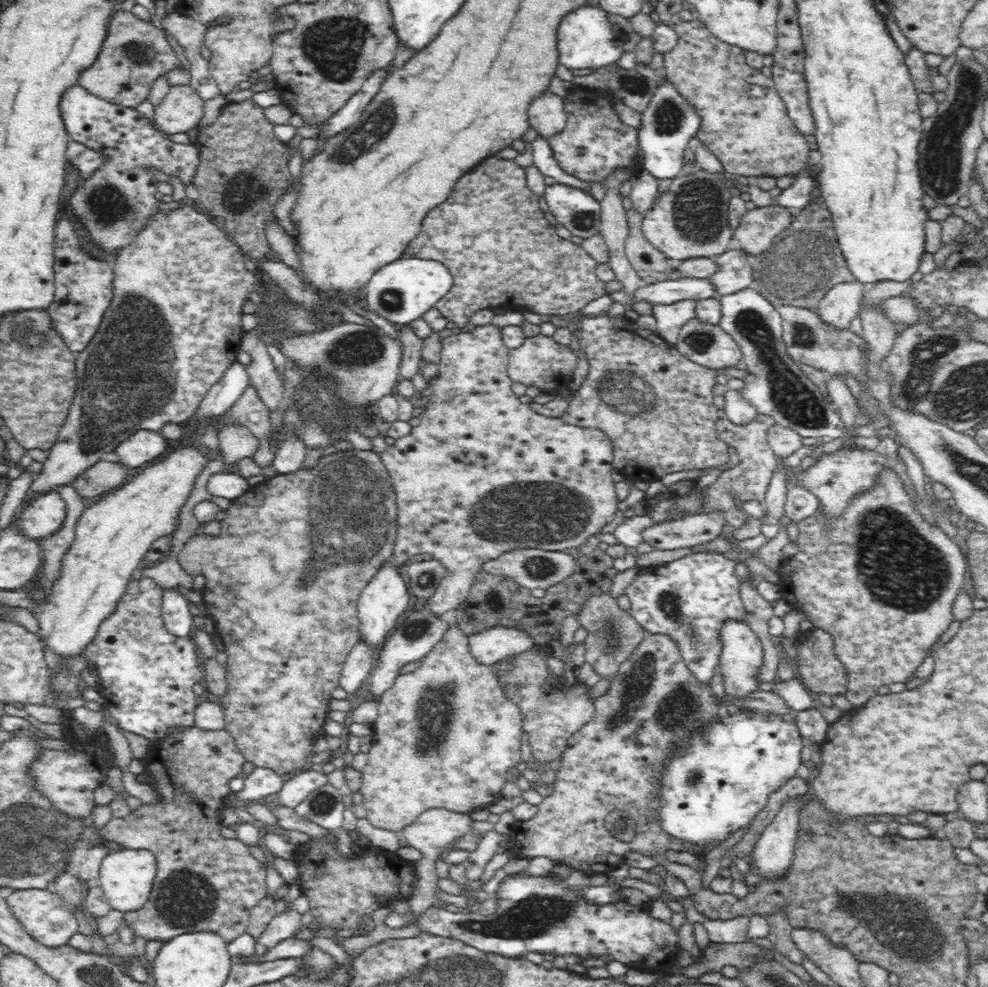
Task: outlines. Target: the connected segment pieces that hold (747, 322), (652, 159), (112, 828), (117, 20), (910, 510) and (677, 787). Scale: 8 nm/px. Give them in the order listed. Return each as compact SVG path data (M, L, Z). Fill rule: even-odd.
M753 279L752 284L747 289L738 291L734 294L726 294L719 296L721 318L718 326L727 332L740 347L743 352L743 362L746 363L748 376L744 380L745 387L741 390L741 395L757 408L759 414L768 414L775 420L775 424L781 424L784 428L795 430L802 437L840 438L846 433L853 433L857 436L869 437L876 430L884 426L880 426L880 418L876 418L869 423L859 423L854 428L845 428L843 420L840 418L839 412L830 403L827 394L820 392L820 389L806 377L806 374L798 368L798 364L794 362L791 356L786 353L786 345L782 341L782 323L781 315L772 304L772 298L768 298L768 294L764 294L764 285Z
M664 70L658 71L665 77L662 82L655 82L656 88L654 88L653 98L650 100L648 107L641 113L642 120L640 121L640 127L636 130L639 150L642 157L640 159L640 167L646 170L651 176L656 179L674 179L678 177L684 164L684 151L688 148L688 143L691 138L694 138L701 127L700 114L697 114L696 107L692 106L692 103L688 102L688 99L684 99L680 95L680 91L668 81L668 78L664 75Z
M194 726L187 729L172 729L169 735L154 741L153 748L142 761L145 766L144 771L151 773L149 780L152 780L152 782L148 783L148 786L152 786L152 802L140 801L138 805L134 806L131 813L125 817L114 817L102 829L96 830L96 842L100 842L100 846L110 846L114 850L124 850L124 848L129 848L130 850L146 849L153 852L153 857L157 858L157 873L149 899L140 910L125 913L123 916L124 922L118 922L120 923L120 930L128 930L128 934L132 934L132 938L136 938L136 942L152 942L152 946L160 946L160 942L168 942L171 938L178 936L178 934L202 931L219 934L220 938L224 939L224 942L232 942L238 935L246 932L252 908L268 894L268 870L266 866L252 856L250 849L248 849L246 843L244 844L244 842L240 841L240 838L232 838L232 834L224 834L224 810L228 810L228 798L224 797L233 793L232 786L228 785L228 781L243 772L242 765L246 762L245 756L237 748L237 744L228 731L224 729L215 731L202 730Z
M116 10L107 24L108 34L93 66L80 74L79 85L92 95L124 107L136 107L151 92L152 83L181 62L167 41L166 32L152 21L139 19L130 11Z
M885 467L878 473L880 476L872 484L872 490L856 494L840 518L825 519L817 511L798 522L798 554L786 559L780 568L783 577L780 589L785 593L786 601L794 609L804 612L815 628L827 630L832 635L836 656L846 669L846 696L854 707L868 702L880 686L904 683L931 656L941 636L955 620L952 614L954 596L962 589L962 582L968 582L969 576L967 560L960 552L962 548L958 548L941 528L922 520L892 468ZM870 626L878 630L870 632Z
M738 712L738 714L734 714L734 716L726 716L726 718L720 718L720 720L708 722L704 734L702 734L702 736L694 736L694 738L690 740L690 746L688 746L680 756L676 756L676 758L666 758L667 765L664 766L663 777L660 778L660 780L662 780L662 784L660 784L660 786L662 786L662 790L660 790L662 798L659 807L660 824L662 824L662 828L664 828L668 834L680 838L680 841L684 841L684 844L696 846L704 846L704 844L708 844L710 848L718 846L718 844L724 842L734 830L746 826L746 824L748 824L748 822L750 822L750 820L752 820L752 818L754 818L754 816L756 816L758 812L768 804L768 796L770 796L772 792L777 792L778 788L780 788L788 778L796 774L796 770L798 770L798 766L800 766L802 737L800 731L794 726L794 724L792 724L792 722L786 721L782 719L780 715L774 714L768 714L768 716L746 716L746 714Z

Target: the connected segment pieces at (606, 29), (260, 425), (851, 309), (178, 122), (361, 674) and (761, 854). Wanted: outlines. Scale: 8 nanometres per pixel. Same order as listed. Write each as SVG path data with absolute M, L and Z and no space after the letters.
M587 4L566 13L557 31L559 64L568 69L594 69L614 64L621 58L624 44L615 40L614 31L606 19L607 14L600 6Z
M248 384L240 398L237 398L230 406L227 418L232 422L248 427L254 436L266 440L268 434L270 434L271 413L271 410L258 396L256 389Z
M856 280L836 283L826 291L814 309L823 322L841 330L860 314L860 300L866 287Z
M190 85L169 88L168 95L155 108L153 124L167 136L194 128L203 116L205 101Z
M359 641L346 658L339 678L339 685L347 693L352 693L356 688L360 688L362 682L368 680L366 678L374 669L376 659L375 650Z
M805 796L791 797L786 803L780 804L778 814L774 816L774 820L764 828L763 833L759 835L753 848L753 859L750 871L754 874L760 874L762 878L778 878L782 874L786 874L786 870L792 864L794 858L794 842L798 838L798 822L801 810L808 803L816 803L814 796L806 799Z

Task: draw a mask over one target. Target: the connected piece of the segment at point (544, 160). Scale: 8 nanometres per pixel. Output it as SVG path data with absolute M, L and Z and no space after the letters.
M537 136L535 140L531 142L531 145L534 167L536 167L542 175L552 177L556 180L556 183L580 189L588 193L588 195L591 195L592 187L590 187L588 182L569 176L566 172L561 171L559 164L556 162L556 159L554 159L554 155L552 155L552 149L550 149L548 139Z

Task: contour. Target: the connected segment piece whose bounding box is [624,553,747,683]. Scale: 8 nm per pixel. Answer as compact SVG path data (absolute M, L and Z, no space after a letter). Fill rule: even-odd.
M719 553L688 554L669 564L640 567L639 574L624 592L630 600L630 614L640 623L646 634L664 634L672 638L679 648L685 666L702 683L711 682L719 667L722 652L720 626L726 621L744 622L747 615L740 597L741 581L734 575L734 565L735 562Z

